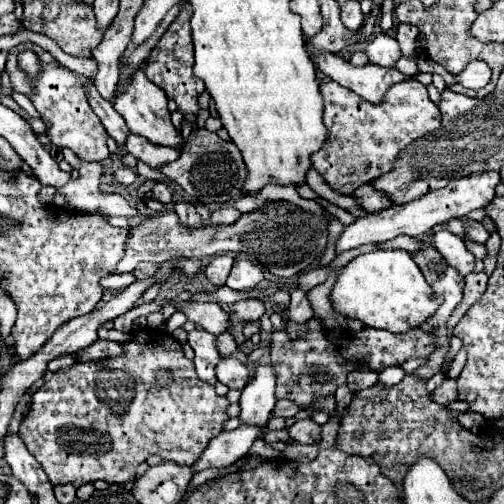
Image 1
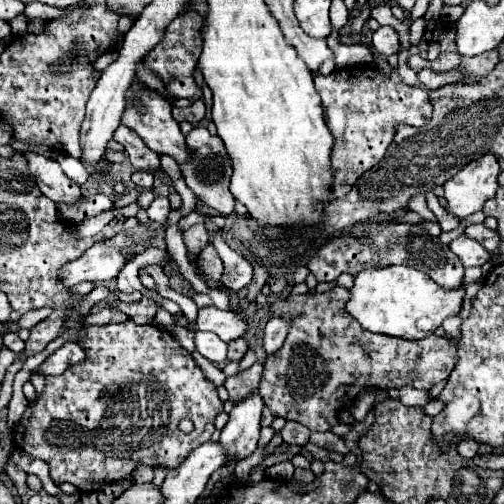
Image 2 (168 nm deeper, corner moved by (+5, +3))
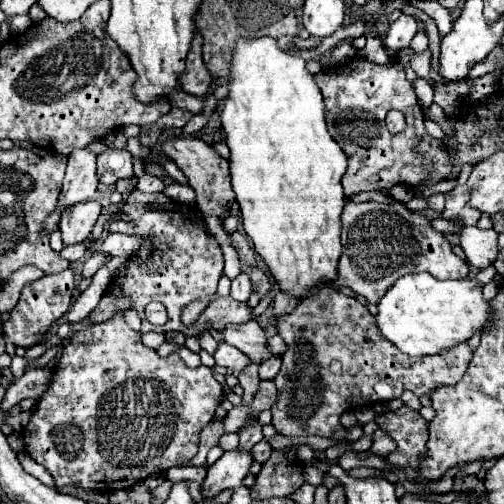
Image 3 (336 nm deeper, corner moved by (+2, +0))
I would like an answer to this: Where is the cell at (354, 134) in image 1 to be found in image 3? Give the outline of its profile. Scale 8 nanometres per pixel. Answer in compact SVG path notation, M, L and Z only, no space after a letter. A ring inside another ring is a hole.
M355 56L343 64L321 70L315 74L315 82L323 92L329 134L343 148L349 160L347 172L341 180L347 198L369 190L389 190L395 184L433 184L449 176L449 154L441 146L441 140L435 140L425 132L421 104L411 82L405 78L401 64L391 62L387 66L379 66ZM389 110L403 112L407 120L405 132L387 132L385 114ZM423 156L427 156L427 160L421 160Z

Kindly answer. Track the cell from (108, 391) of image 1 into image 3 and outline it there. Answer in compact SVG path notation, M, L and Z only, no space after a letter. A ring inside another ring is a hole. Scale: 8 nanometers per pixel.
M119 300L117 302L117 314L101 324L87 324L85 330L75 332L73 338L67 342L63 356L59 358L59 364L53 372L53 380L51 386L47 388L47 392L41 396L37 410L33 412L29 424L23 430L23 442L25 442L25 450L27 454L41 466L45 466L51 476L55 478L57 488L63 486L79 486L85 490L95 490L95 492L103 492L103 494L111 494L115 490L121 488L131 488L133 484L149 478L151 474L163 474L165 470L169 470L171 466L187 466L189 460L197 454L199 448L199 430L203 426L207 426L213 418L215 418L215 410L221 404L221 394L223 388L221 384L213 378L213 370L207 366L199 366L199 368L187 368L185 362L179 358L177 352L171 352L169 356L159 356L159 352L155 348L149 348L141 342L141 332L131 330L125 320L123 320L123 310L129 308L127 300Z

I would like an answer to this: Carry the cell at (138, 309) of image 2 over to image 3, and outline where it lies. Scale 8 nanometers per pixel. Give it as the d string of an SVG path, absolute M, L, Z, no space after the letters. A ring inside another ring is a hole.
M137 192L137 202L135 198L129 198L121 212L131 216L131 222L125 220L113 220L109 224L111 232L125 232L127 235L140 235L145 240L143 246L133 254L133 258L127 264L127 270L117 276L107 288L107 294L101 298L99 306L91 312L93 322L105 322L113 318L115 314L115 296L117 298L127 298L131 300L133 308L141 314L143 320L143 332L171 332L179 330L185 336L197 336L201 330L207 330L207 324L211 324L215 330L225 328L227 324L243 324L251 320L251 308L247 304L241 304L233 298L215 298L209 302L209 306L201 312L199 320L189 328L181 322L181 310L205 296L215 296L217 292L217 282L223 274L223 254L219 244L207 234L203 214L199 212L197 206L185 206L179 202L169 200L167 196L159 194L141 194ZM147 202L153 202L155 210L149 208ZM151 302L165 302L165 308L169 312L169 320L163 326L153 326L145 320L145 306Z

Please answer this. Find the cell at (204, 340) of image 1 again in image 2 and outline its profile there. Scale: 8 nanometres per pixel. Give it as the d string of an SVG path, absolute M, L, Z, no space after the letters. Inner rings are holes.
M196 331L196 349L198 349L198 353L202 353L212 363L224 363L226 361L228 345L222 339L214 337L214 333Z

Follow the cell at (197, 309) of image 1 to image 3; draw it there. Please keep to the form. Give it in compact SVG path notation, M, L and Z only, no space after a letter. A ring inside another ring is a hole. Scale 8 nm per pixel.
M249 320L245 324L231 324L229 328L219 330L223 336L223 342L239 348L243 354L247 354L251 360L263 362L271 352L267 350L267 340L263 334L263 328L257 320Z

